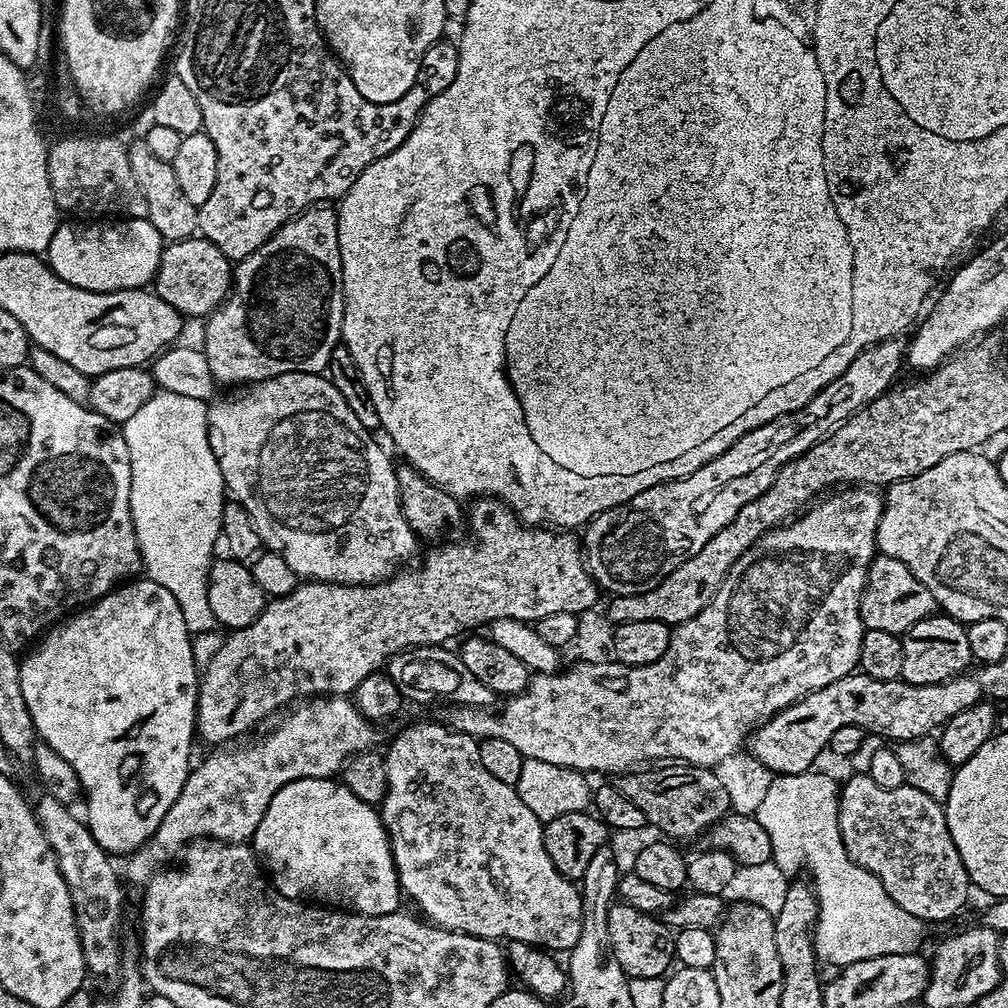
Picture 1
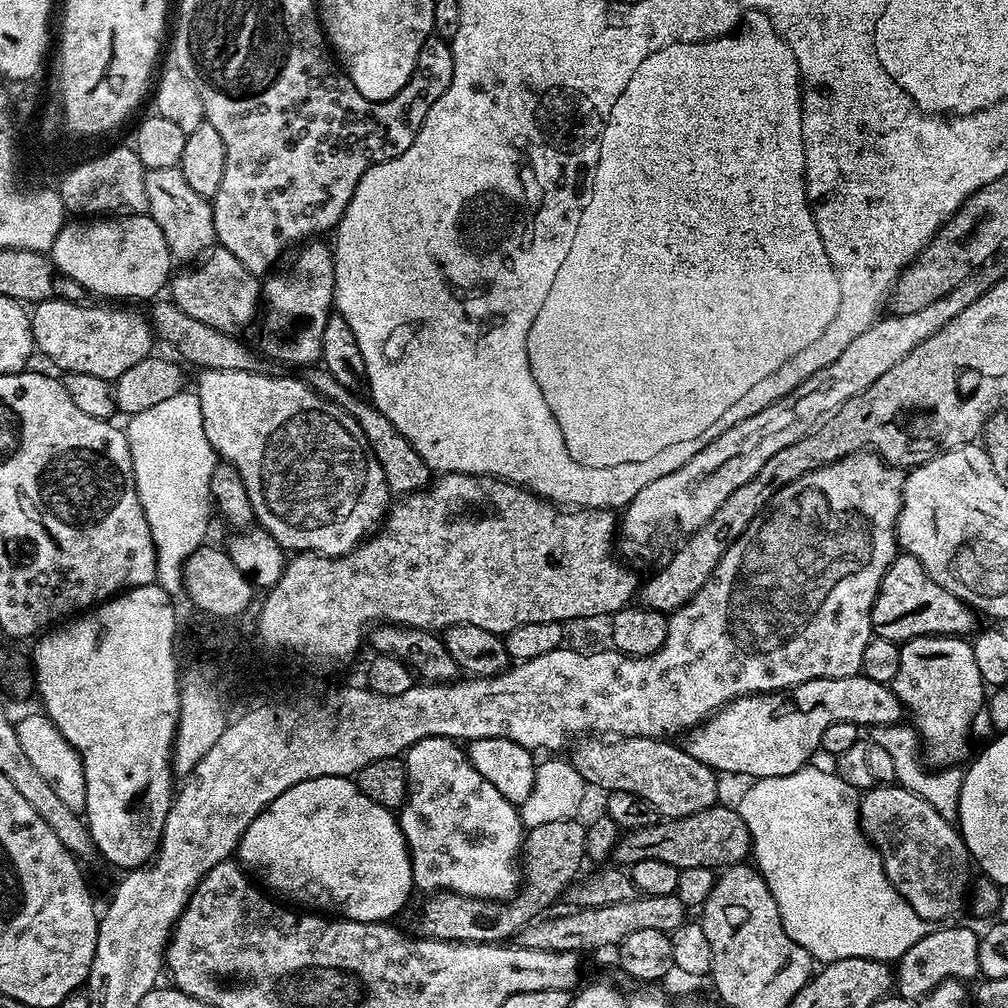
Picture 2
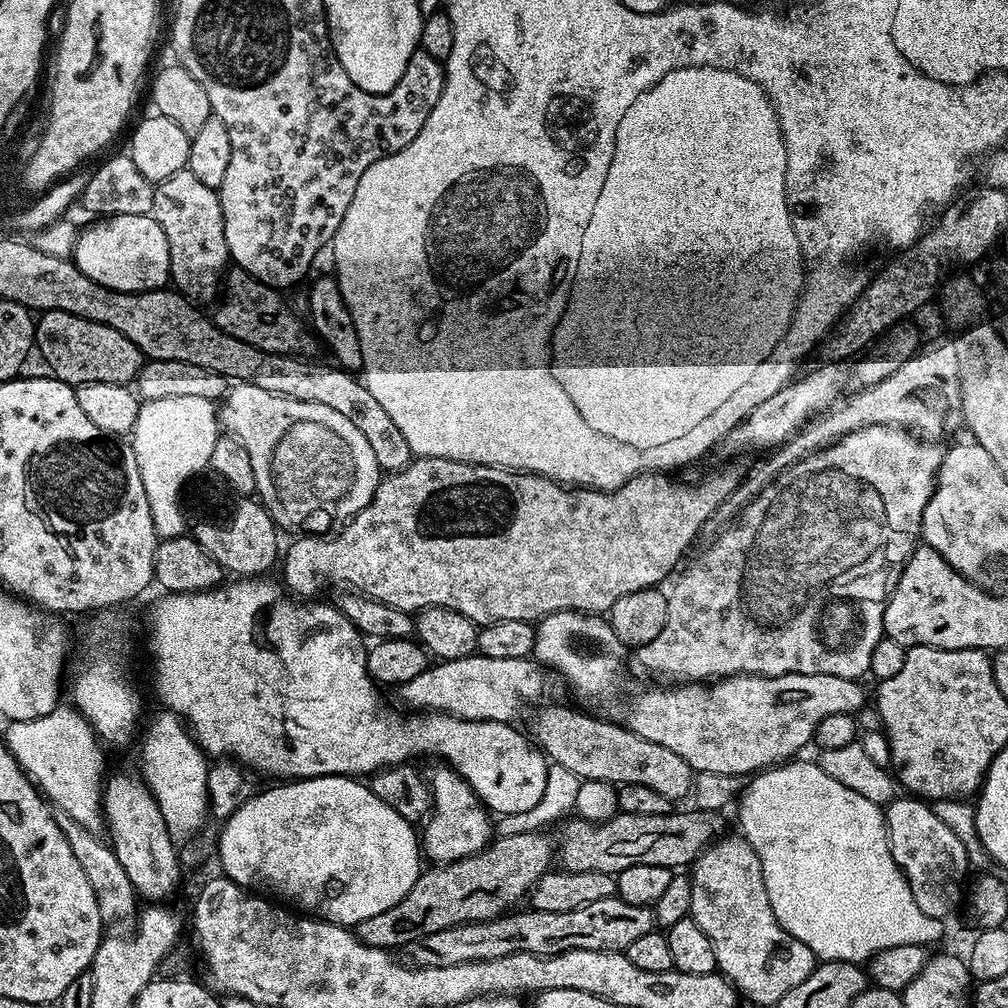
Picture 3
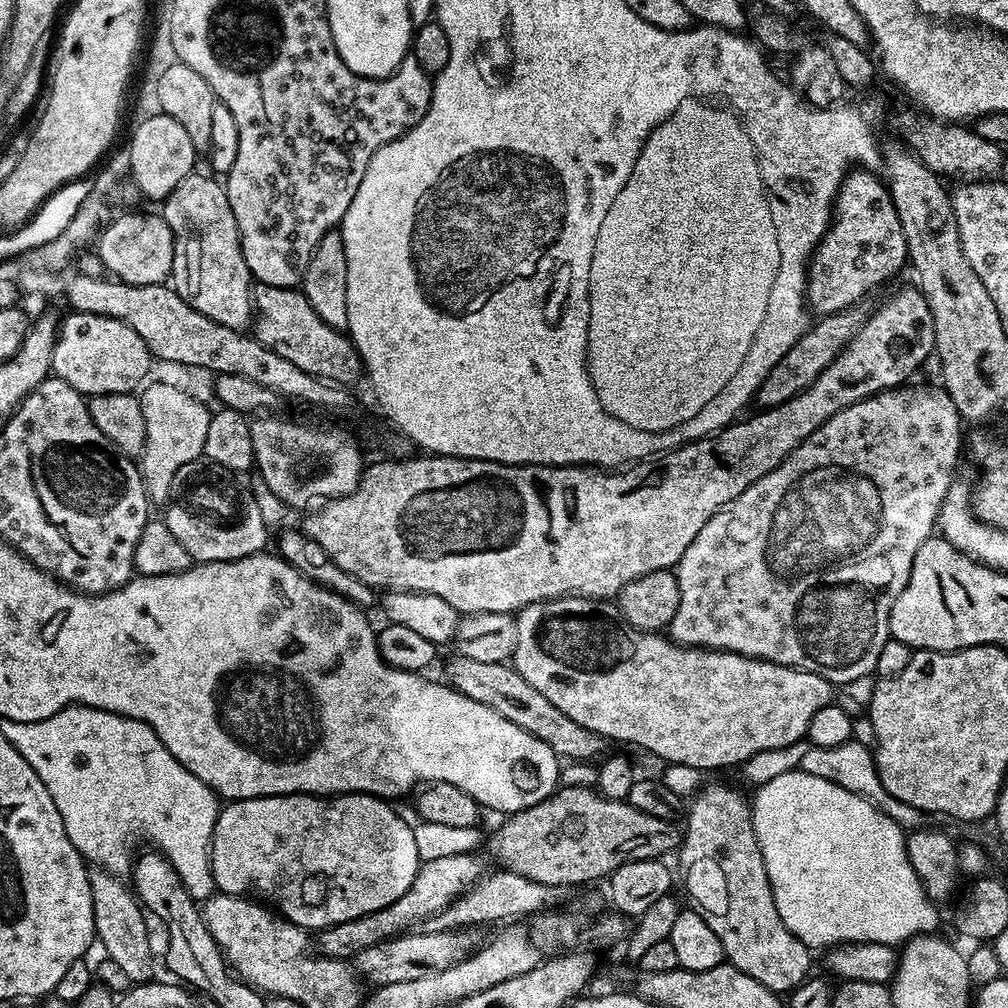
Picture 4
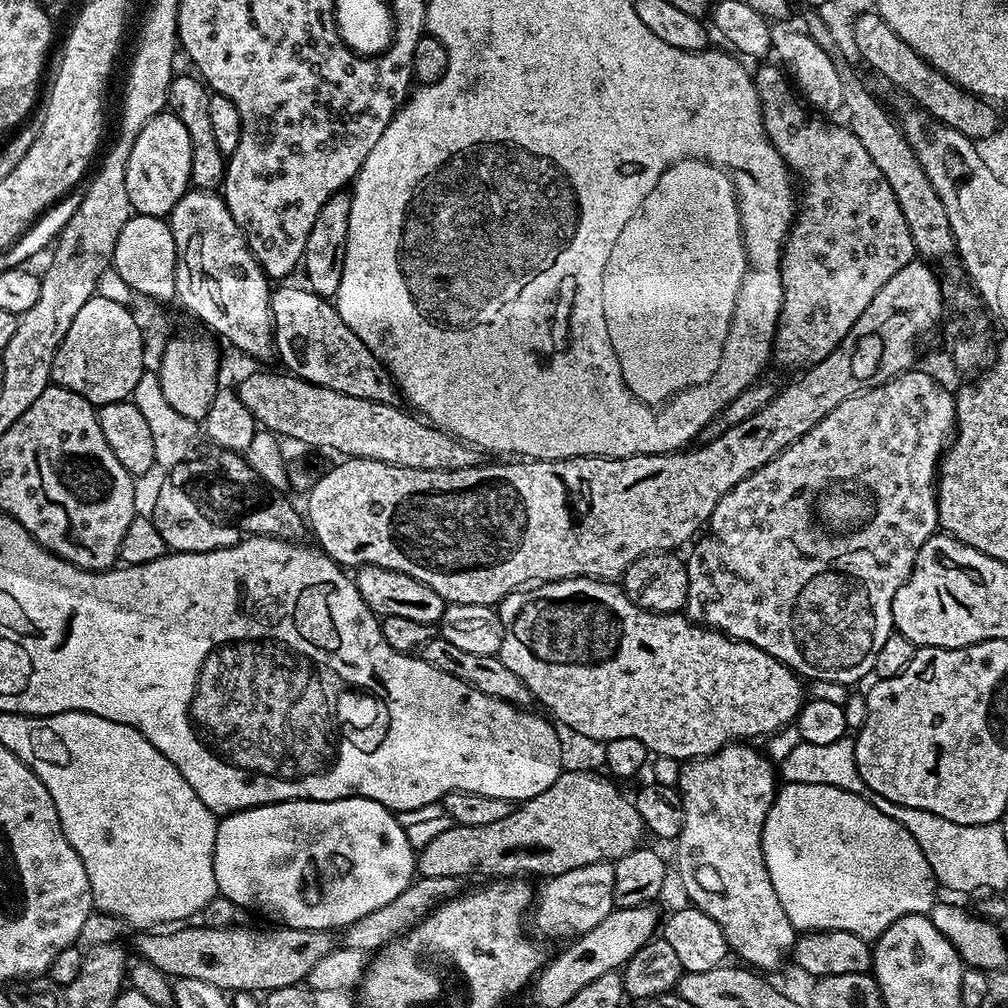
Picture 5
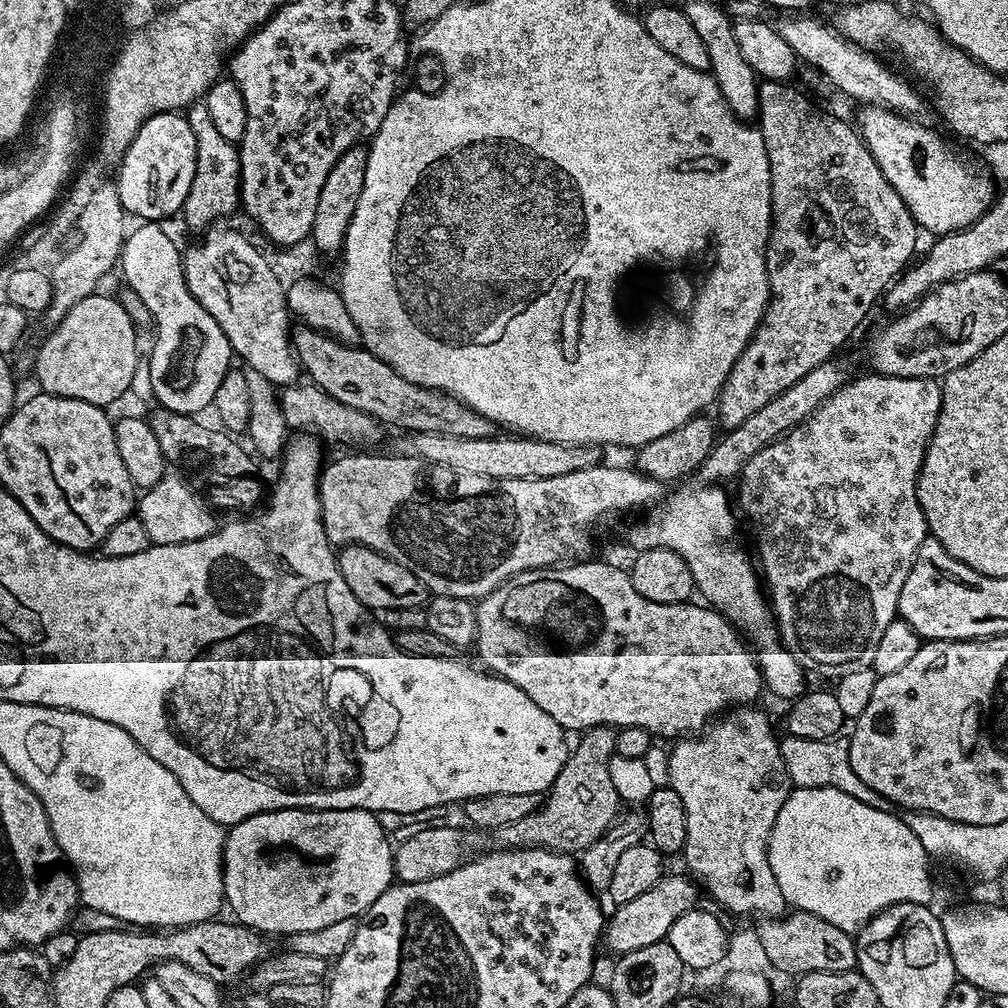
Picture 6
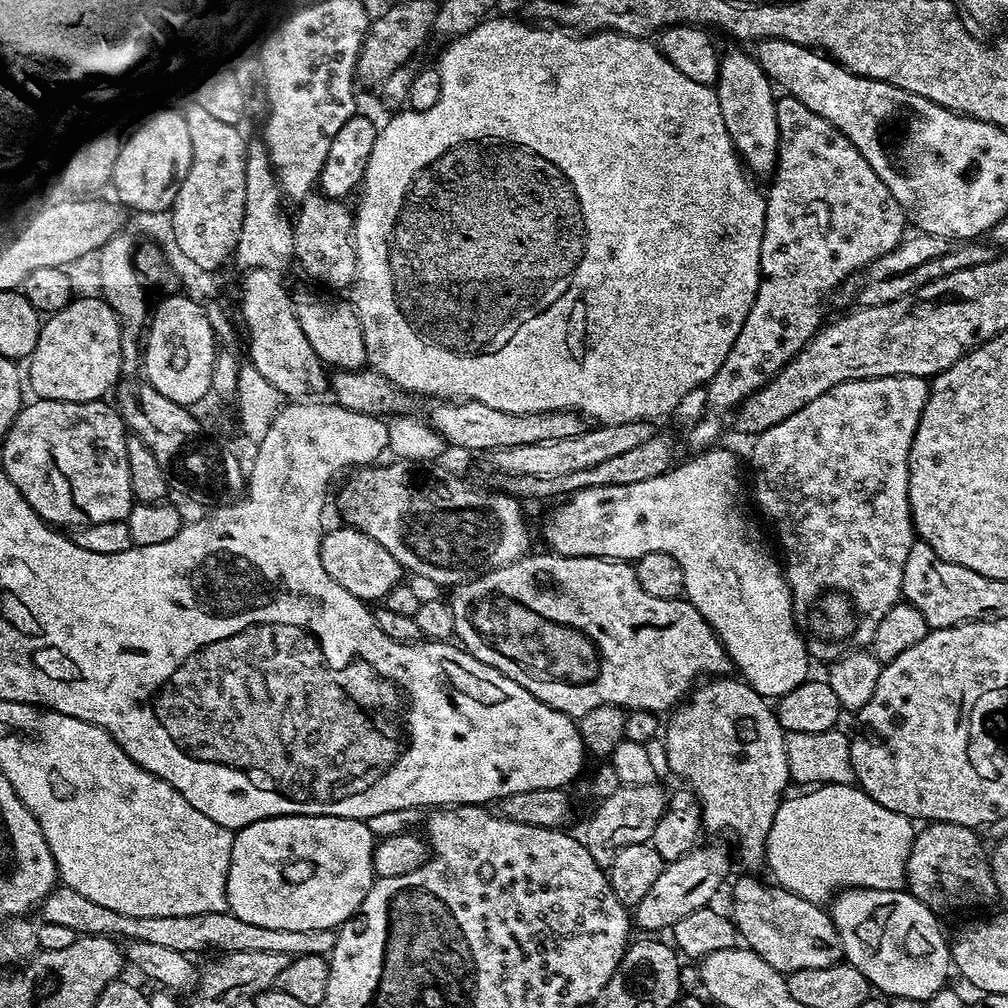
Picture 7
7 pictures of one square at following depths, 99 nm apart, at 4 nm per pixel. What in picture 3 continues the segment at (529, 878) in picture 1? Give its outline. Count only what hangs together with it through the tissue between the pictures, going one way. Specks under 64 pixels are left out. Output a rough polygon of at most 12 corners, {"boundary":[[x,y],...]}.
{"boundary":[[447,766],[432,794],[422,852],[433,865],[483,852],[494,820]]}

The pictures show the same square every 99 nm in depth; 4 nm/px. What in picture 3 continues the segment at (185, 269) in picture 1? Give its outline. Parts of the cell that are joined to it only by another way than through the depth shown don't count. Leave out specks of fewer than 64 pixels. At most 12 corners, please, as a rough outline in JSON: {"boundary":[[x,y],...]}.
{"boundary":[[232,266],[210,319],[258,350],[315,357],[277,289]]}

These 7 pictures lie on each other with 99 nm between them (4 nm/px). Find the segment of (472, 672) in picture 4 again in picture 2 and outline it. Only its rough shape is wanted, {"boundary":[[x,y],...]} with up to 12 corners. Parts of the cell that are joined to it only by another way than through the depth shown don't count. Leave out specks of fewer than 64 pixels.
{"boundary":[[588,734],[585,785],[630,790],[664,818],[717,803],[717,773],[654,736]]}

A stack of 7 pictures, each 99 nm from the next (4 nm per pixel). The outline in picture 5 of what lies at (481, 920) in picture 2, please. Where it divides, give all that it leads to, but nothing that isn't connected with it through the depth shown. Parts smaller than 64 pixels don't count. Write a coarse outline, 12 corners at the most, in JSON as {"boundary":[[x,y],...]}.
{"boundary":[[148,930],[139,959],[229,994],[301,983],[328,930]]}

